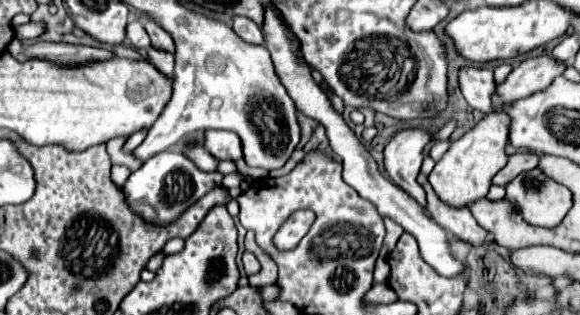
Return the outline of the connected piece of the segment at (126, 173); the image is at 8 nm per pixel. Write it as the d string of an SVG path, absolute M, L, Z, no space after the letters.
M113 165L111 168L111 179L117 185L122 187L130 176L130 170L123 165Z

